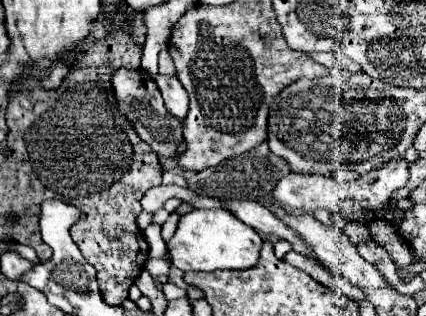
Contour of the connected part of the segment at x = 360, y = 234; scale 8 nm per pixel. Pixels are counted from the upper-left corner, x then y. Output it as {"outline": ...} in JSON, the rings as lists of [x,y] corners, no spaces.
{"outline":[[[346,224],[342,230],[344,230],[344,234],[350,238],[350,242],[352,242],[352,244],[366,242],[366,240],[368,240],[368,236],[370,236],[370,232],[368,232],[366,228],[356,226],[356,224]]]}

